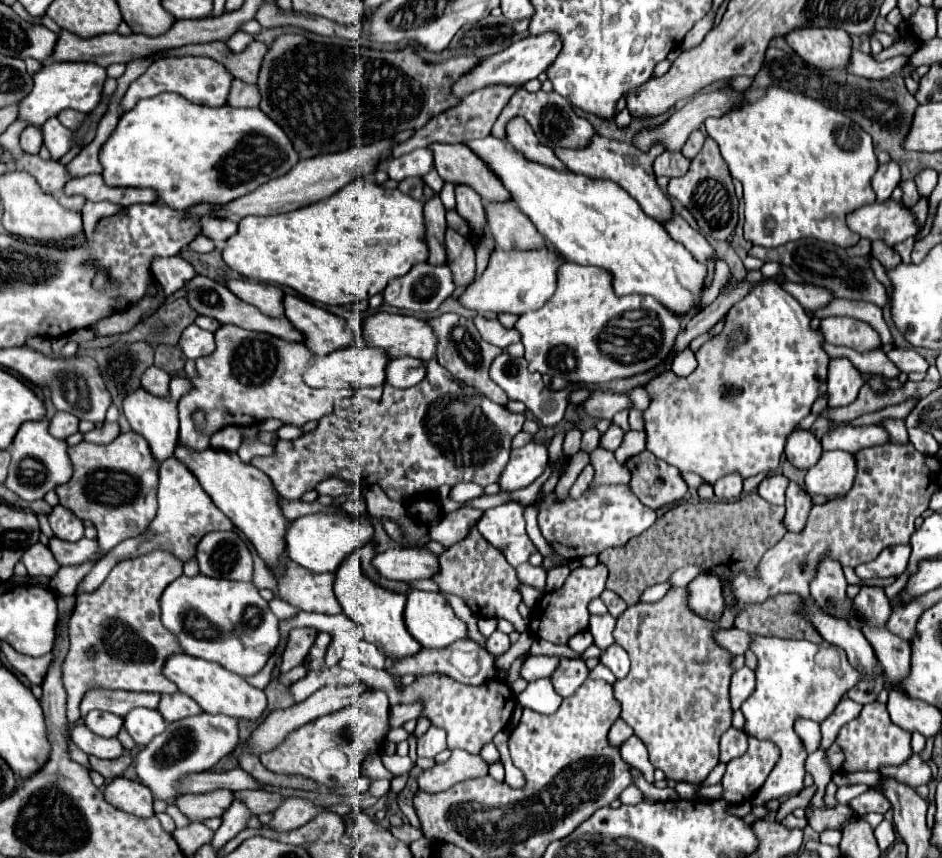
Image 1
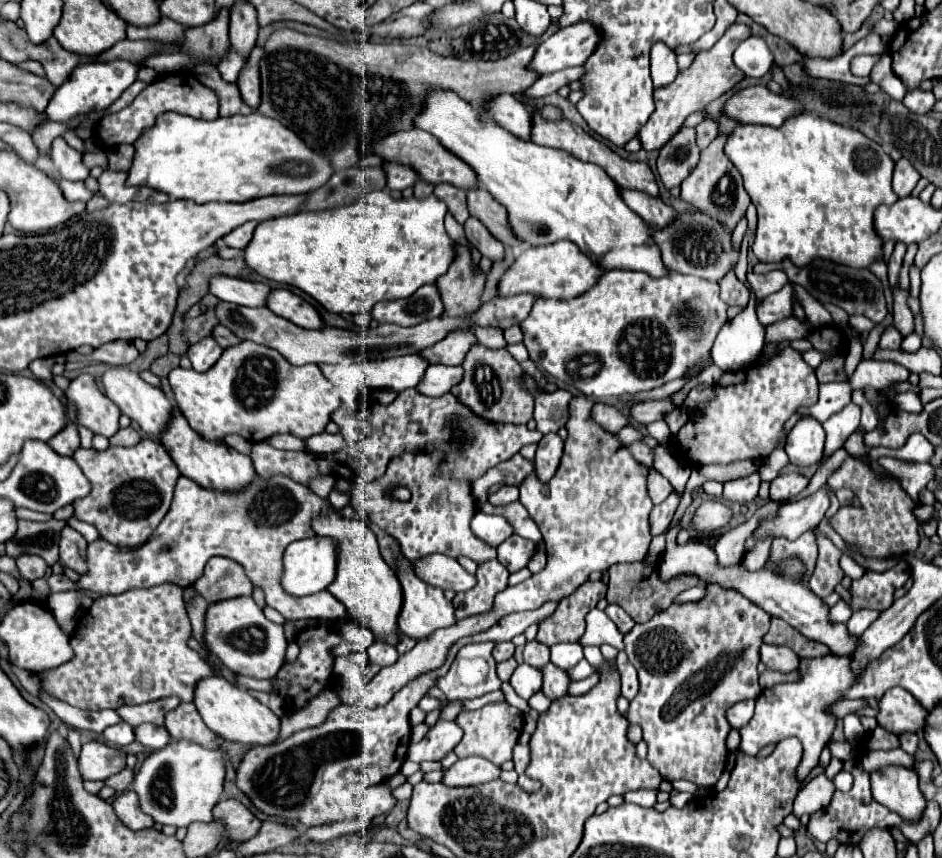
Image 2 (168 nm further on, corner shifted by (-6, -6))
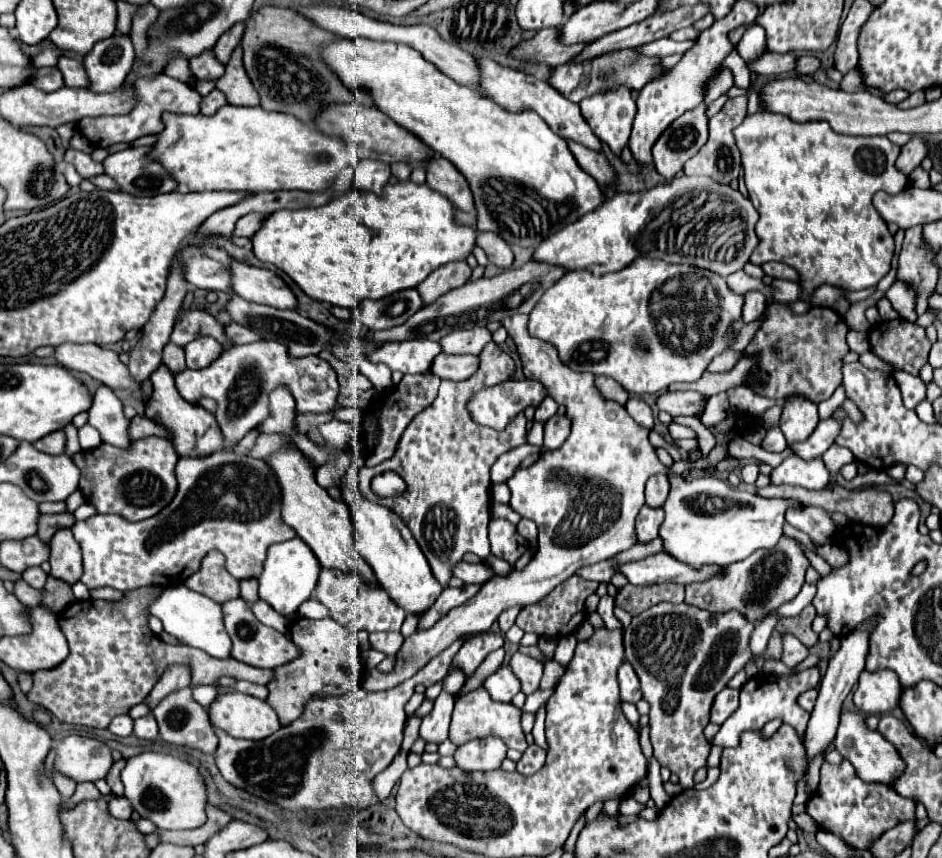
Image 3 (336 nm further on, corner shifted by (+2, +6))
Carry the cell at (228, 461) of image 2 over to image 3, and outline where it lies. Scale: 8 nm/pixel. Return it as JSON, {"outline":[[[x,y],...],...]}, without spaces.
{"outline":[[[164,365],[150,375],[154,383],[152,397],[146,403],[146,417],[154,423],[160,423],[170,433],[170,441],[178,453],[178,457],[206,457],[224,449],[224,435],[214,419],[206,409],[200,405],[192,405],[180,397],[174,385],[174,375]]]}

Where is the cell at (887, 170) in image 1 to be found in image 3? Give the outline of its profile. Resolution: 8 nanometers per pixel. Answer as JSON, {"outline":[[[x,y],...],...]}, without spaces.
{"outline":[[[918,137],[910,139],[906,145],[902,145],[900,155],[898,155],[898,159],[896,159],[896,167],[898,167],[904,175],[910,175],[910,173],[922,163],[922,159],[926,157],[924,151],[926,151],[924,141],[920,141]]]}

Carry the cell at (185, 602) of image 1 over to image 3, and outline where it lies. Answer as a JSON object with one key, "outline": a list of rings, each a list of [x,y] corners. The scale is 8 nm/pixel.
{"outline":[[[236,597],[236,599],[226,601],[222,605],[222,611],[224,611],[224,627],[226,627],[226,633],[232,639],[232,657],[236,661],[242,661],[242,663],[252,665],[252,667],[272,669],[272,667],[284,665],[292,657],[296,657],[296,653],[298,653],[296,651],[296,645],[286,635],[282,635],[280,631],[262,625],[256,619],[256,615],[252,613],[250,605],[242,597]]]}

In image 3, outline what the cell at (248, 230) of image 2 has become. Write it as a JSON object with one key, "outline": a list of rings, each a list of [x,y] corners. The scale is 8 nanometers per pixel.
{"outline":[[[260,213],[242,215],[242,217],[236,221],[234,235],[238,235],[238,237],[252,237],[252,233],[256,233],[256,229],[260,227],[260,221],[262,221],[262,219],[264,219],[264,215],[260,215]]]}

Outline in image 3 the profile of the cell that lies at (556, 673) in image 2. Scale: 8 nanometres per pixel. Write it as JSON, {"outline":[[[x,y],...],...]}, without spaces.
{"outline":[[[514,653],[512,659],[510,659],[510,667],[512,671],[516,671],[518,679],[522,681],[522,691],[526,695],[538,691],[540,687],[540,679],[542,679],[542,671],[544,671],[544,663],[530,657],[530,655],[524,655],[524,653]]]}

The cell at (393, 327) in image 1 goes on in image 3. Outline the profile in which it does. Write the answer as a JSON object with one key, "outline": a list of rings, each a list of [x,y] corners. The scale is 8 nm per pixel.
{"outline":[[[474,327],[468,331],[452,331],[452,335],[440,339],[440,347],[444,353],[478,355],[488,341],[492,341],[492,333],[486,327]]]}

